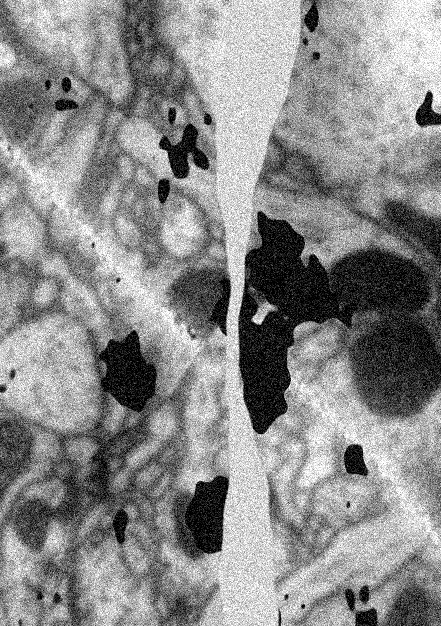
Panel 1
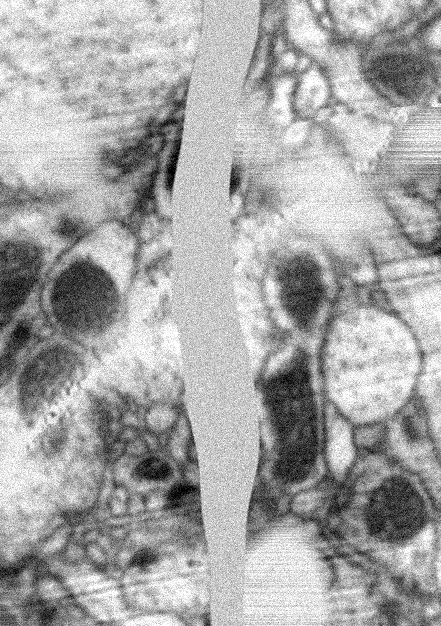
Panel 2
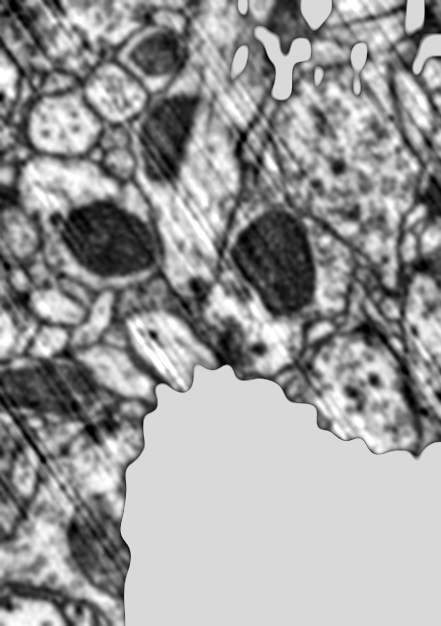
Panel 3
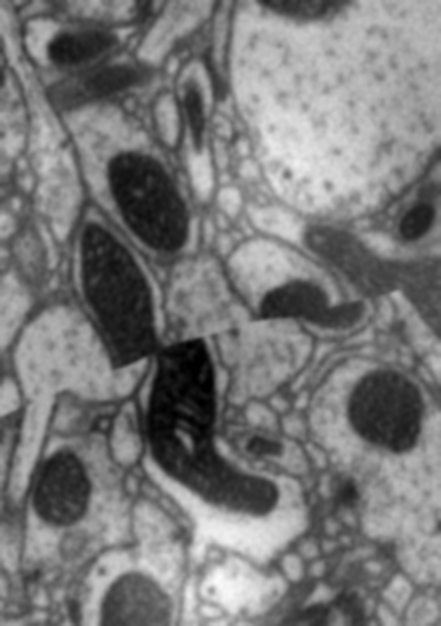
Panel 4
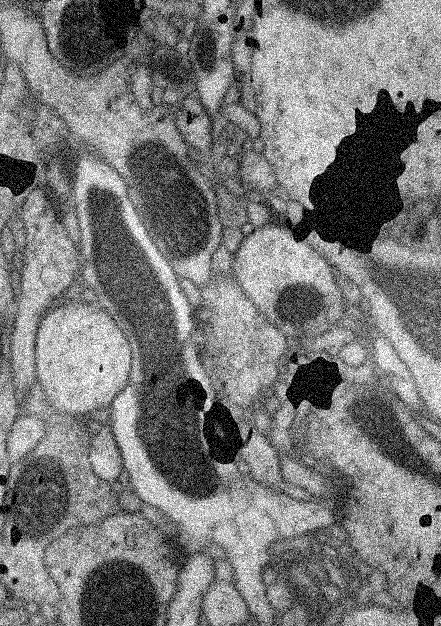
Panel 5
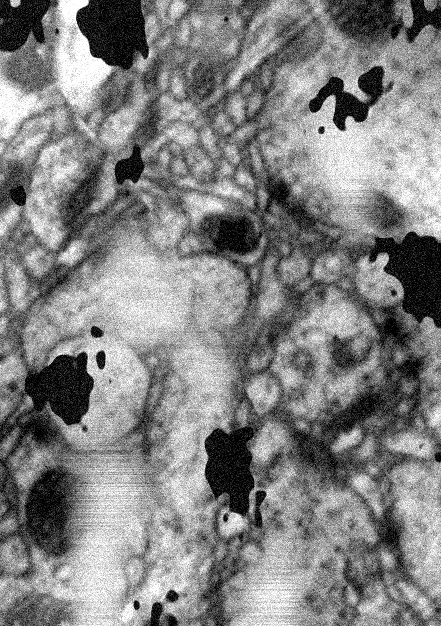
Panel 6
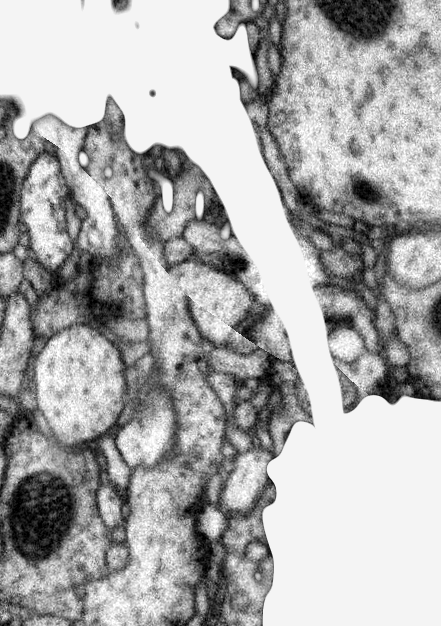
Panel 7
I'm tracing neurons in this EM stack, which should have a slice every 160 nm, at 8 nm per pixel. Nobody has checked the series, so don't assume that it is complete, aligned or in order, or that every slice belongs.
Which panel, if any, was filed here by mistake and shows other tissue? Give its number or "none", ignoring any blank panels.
3

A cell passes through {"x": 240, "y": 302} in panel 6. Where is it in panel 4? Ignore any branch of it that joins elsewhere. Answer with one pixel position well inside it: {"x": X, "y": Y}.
{"x": 296, "y": 302}

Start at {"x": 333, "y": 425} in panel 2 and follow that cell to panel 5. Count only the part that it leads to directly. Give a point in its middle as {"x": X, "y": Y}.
{"x": 106, "y": 462}

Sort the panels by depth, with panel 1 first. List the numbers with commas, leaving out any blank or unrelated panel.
1, 2, 4, 5, 7, 6

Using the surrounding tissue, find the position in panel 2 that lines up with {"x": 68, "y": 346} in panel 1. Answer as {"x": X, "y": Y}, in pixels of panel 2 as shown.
{"x": 349, "y": 337}

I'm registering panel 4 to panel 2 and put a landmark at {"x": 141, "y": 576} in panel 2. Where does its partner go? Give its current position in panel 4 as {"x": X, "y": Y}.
{"x": 265, "y": 557}

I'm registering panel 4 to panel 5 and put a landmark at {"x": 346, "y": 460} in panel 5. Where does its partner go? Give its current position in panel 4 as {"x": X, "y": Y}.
{"x": 364, "y": 453}

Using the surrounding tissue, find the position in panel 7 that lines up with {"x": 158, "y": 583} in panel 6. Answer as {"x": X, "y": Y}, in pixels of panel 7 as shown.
{"x": 145, "y": 583}

